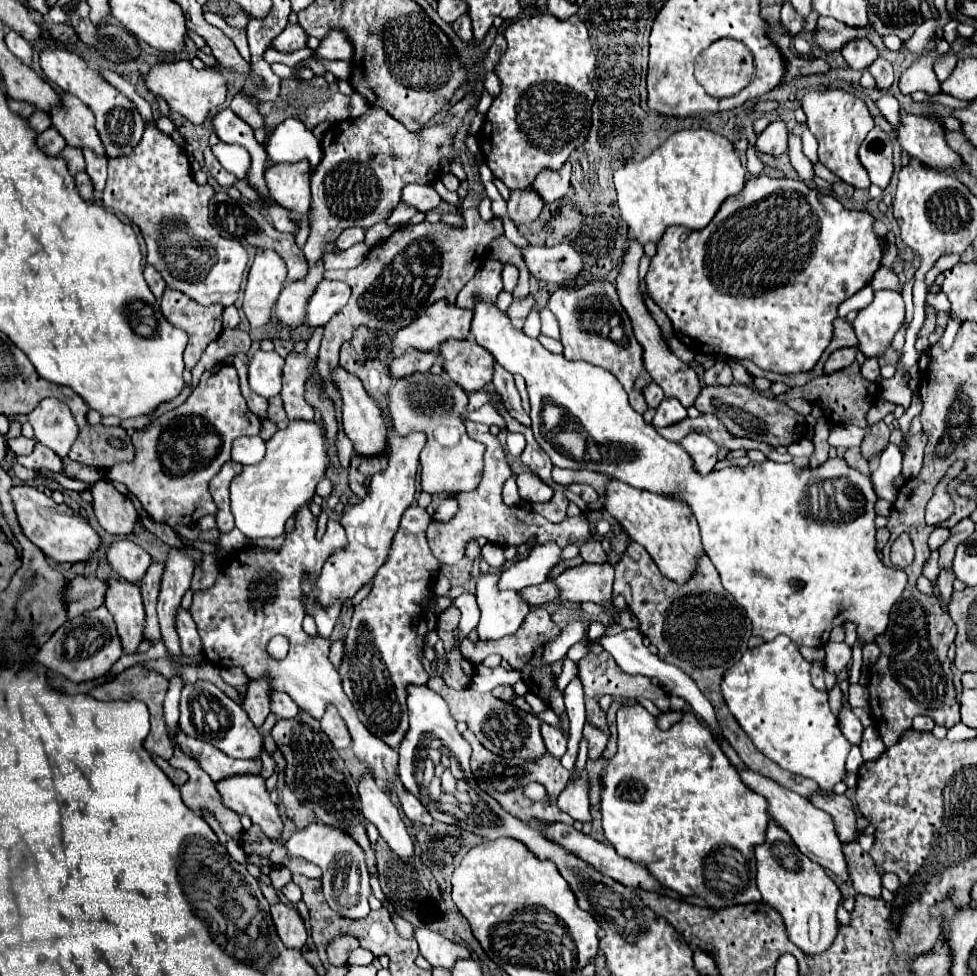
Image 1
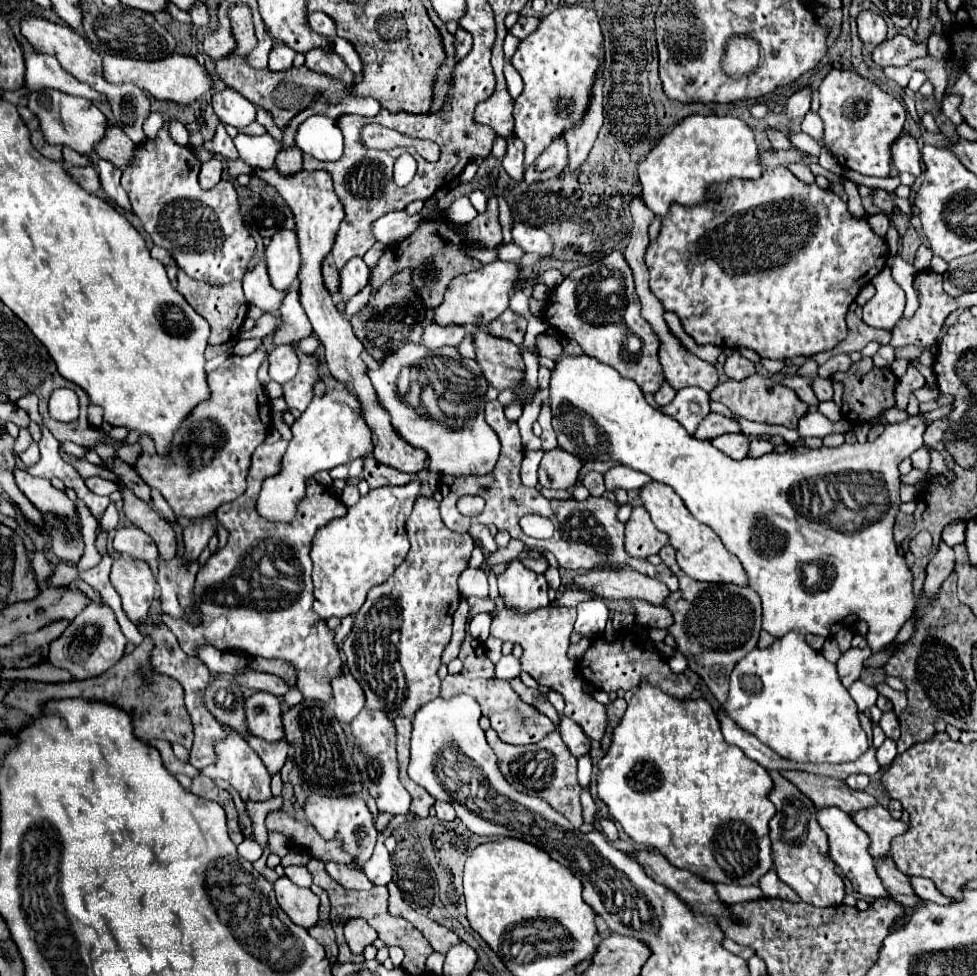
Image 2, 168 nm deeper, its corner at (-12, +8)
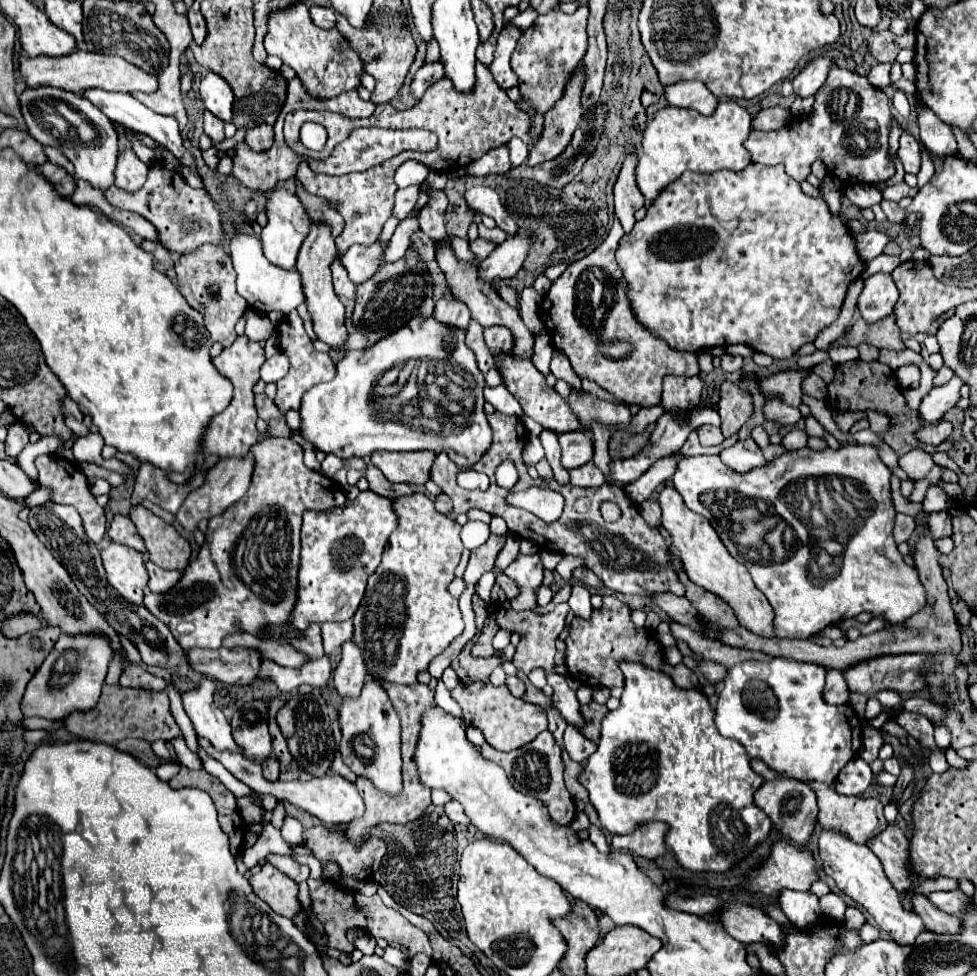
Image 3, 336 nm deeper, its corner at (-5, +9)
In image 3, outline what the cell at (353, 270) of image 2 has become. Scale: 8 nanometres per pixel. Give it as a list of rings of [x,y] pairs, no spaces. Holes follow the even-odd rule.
[[[375,241],[369,247],[363,245],[349,247],[349,251],[341,257],[341,263],[355,285],[361,285],[361,281],[367,281],[379,269],[387,245],[389,241]]]

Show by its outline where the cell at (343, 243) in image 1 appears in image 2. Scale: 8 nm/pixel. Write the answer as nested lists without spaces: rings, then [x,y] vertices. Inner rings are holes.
[[[404,210],[392,212],[392,214],[386,214],[386,216],[378,218],[372,224],[372,234],[374,234],[376,242],[380,242],[384,246],[390,246],[390,244],[402,242],[408,234],[412,234],[412,230],[416,230],[420,220],[422,220],[420,214],[406,216]]]

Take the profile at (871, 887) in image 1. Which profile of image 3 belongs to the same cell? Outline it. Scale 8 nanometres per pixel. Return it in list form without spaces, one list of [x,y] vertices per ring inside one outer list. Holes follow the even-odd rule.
[[[911,893],[911,901],[913,901],[913,911],[917,911],[919,917],[923,917],[925,927],[929,931],[939,935],[955,935],[961,931],[961,917],[937,909],[927,897],[915,893]]]

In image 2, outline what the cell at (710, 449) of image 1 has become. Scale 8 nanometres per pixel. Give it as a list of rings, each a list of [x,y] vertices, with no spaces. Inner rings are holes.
[[[722,434],[710,440],[714,448],[734,460],[742,460],[748,454],[748,438],[744,434]]]

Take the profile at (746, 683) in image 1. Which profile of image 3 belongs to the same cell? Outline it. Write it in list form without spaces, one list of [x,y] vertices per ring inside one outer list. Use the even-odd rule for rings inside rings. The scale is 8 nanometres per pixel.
[[[775,657],[765,667],[757,661],[743,661],[727,671],[725,687],[715,707],[715,723],[723,737],[737,739],[745,745],[751,759],[763,761],[775,773],[795,781],[819,781],[833,785],[839,771],[859,755],[861,721],[849,705],[827,705],[821,697],[825,685],[825,669],[815,663],[799,663],[787,657]]]

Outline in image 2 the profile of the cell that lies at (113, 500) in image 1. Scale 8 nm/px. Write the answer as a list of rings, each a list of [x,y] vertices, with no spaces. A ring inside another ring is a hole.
[[[118,486],[124,500],[124,516],[140,530],[144,530],[158,546],[162,560],[172,560],[176,556],[176,534],[172,526],[146,502],[142,502],[128,486]]]

